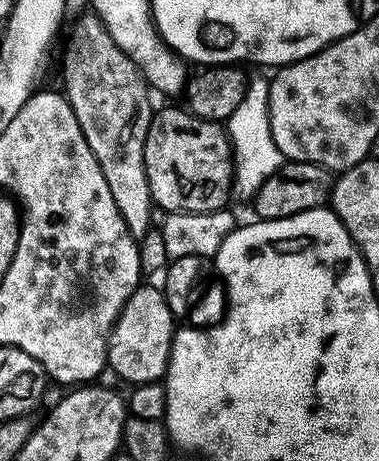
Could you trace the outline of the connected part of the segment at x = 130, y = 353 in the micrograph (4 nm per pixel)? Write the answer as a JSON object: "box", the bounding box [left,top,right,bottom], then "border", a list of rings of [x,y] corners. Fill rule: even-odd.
{"box":[107,282,174,385],"border":[[[148,282],[142,283],[127,298],[121,313],[117,316],[113,329],[109,331],[109,350],[107,353],[107,364],[110,369],[114,368],[123,379],[126,385],[145,384],[147,381],[160,381],[166,370],[169,368],[169,351],[173,345],[173,324],[174,309],[171,307],[167,296],[164,296],[157,288],[152,288]]]}

